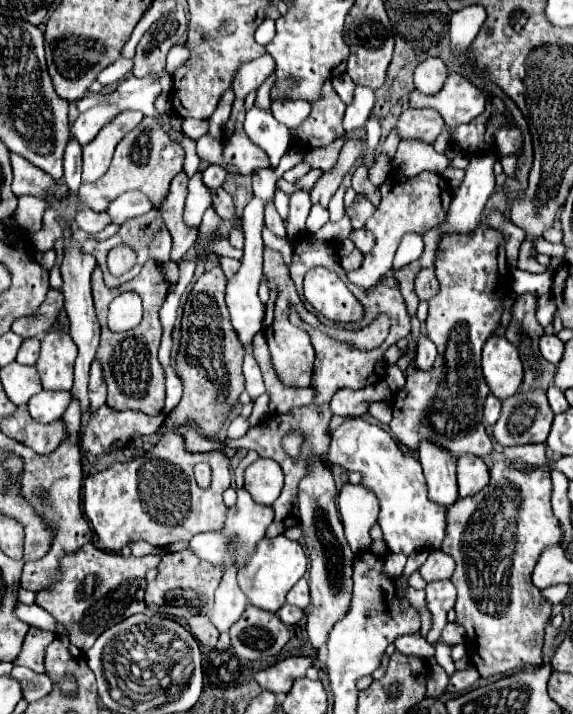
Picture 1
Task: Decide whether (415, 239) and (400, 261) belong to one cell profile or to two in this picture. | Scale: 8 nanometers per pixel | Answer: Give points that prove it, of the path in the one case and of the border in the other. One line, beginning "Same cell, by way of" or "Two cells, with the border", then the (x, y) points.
Same cell, by way of (409, 250)

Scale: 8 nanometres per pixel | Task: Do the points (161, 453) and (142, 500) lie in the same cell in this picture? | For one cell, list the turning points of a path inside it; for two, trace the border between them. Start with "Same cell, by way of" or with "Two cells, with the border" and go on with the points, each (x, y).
Same cell, by way of (154, 461)

